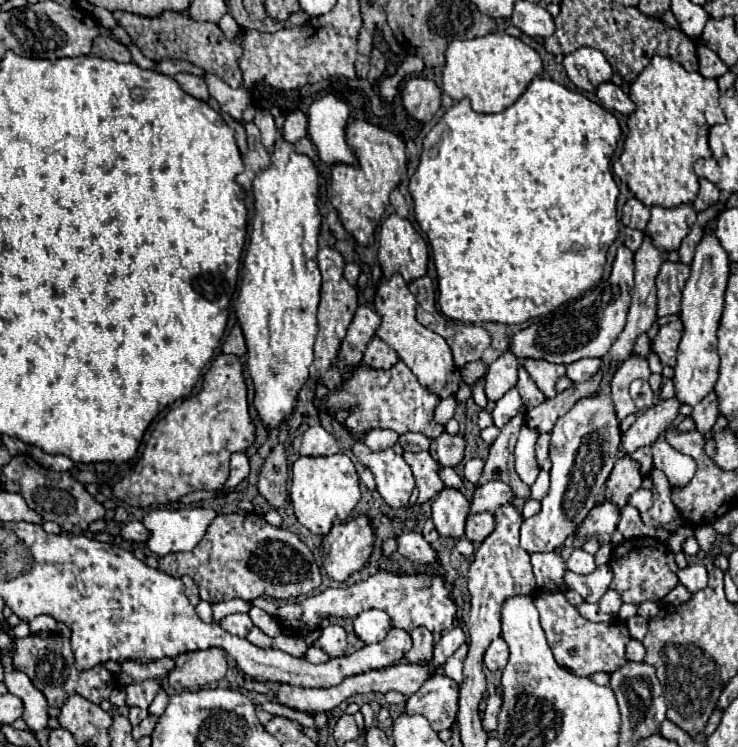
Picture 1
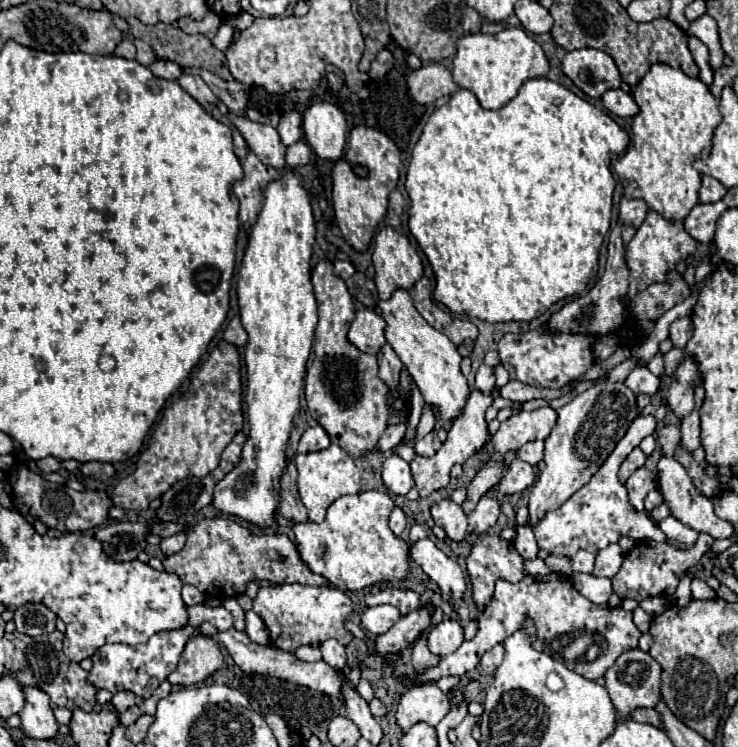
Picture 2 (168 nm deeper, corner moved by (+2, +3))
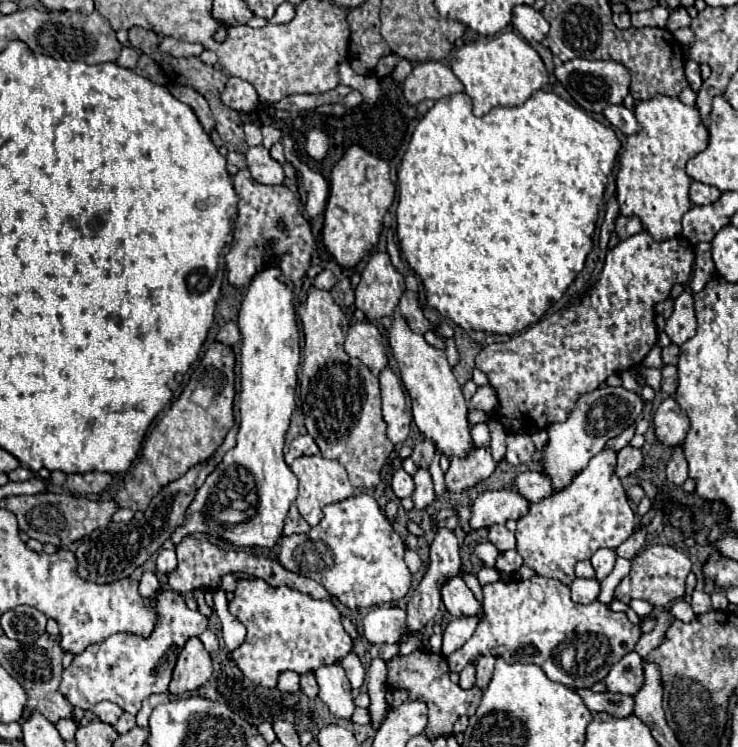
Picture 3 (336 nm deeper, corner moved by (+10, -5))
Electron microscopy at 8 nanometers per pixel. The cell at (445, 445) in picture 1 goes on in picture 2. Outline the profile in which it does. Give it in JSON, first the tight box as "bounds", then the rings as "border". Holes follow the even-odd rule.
{"bounds":[415,432,441,456],"border":[[[429,432],[425,438],[421,438],[417,444],[415,444],[415,452],[419,456],[433,456],[437,450],[441,448],[441,442],[437,438],[435,432]]]}

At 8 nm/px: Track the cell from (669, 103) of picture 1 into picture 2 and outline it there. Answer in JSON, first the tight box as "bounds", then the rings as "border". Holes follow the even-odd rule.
{"bounds":[615,64,721,222],"border":[[[653,64],[633,90],[641,112],[633,118],[633,142],[615,164],[624,181],[624,196],[647,202],[665,220],[681,222],[699,202],[701,174],[693,170],[697,158],[707,158],[713,146],[713,132],[721,122],[717,100],[699,78],[689,78],[667,64]]]}

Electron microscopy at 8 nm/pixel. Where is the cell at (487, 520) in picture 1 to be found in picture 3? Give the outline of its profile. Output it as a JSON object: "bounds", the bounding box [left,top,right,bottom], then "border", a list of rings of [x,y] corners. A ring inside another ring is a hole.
{"bounds":[471,490,529,532],"border":[[[493,490],[477,496],[471,508],[471,532],[491,524],[505,524],[509,518],[517,520],[529,512],[529,502],[515,490]]]}

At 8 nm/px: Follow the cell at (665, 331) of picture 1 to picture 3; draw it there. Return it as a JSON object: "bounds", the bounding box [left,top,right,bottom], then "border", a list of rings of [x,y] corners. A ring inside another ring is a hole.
{"bounds":[665,292,697,346],"border":[[[683,292],[675,300],[675,310],[665,324],[665,332],[673,344],[681,346],[695,334],[695,326],[697,322],[695,322],[695,312],[693,312],[693,296],[689,292]]]}

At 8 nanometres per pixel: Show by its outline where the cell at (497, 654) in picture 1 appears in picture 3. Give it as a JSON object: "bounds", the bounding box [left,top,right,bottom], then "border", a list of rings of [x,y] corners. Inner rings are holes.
{"bounds":[475,656,495,690],"border":[[[481,656],[477,662],[475,662],[475,668],[477,668],[477,686],[481,690],[487,688],[491,676],[493,676],[493,664],[495,664],[495,656]]]}

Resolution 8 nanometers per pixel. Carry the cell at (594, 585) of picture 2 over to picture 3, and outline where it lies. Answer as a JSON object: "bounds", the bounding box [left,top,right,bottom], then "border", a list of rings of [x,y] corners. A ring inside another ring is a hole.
{"bounds":[571,578,599,604],"border":[[[575,578],[571,584],[571,598],[577,604],[589,604],[593,600],[597,600],[599,596],[599,582],[595,578],[583,580],[583,578]]]}

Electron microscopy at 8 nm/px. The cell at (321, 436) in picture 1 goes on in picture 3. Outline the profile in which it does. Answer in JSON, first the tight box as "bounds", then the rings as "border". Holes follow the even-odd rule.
{"bounds":[285,434,319,464],"border":[[[305,434],[305,436],[299,436],[291,442],[291,446],[285,454],[285,462],[291,464],[299,456],[313,456],[313,454],[319,454],[319,448],[317,448],[315,440],[309,434]]]}

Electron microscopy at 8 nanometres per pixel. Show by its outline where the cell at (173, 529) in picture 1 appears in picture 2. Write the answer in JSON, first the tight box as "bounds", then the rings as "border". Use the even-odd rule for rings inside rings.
{"bounds":[161,532,185,556],"border":[[[181,532],[181,534],[177,534],[177,536],[171,536],[171,538],[165,538],[163,542],[161,542],[161,550],[163,550],[163,554],[165,556],[169,556],[169,554],[177,554],[183,546],[185,546],[185,532]]]}

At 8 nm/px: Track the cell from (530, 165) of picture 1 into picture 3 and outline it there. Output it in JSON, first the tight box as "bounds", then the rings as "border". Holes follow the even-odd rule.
{"bounds":[397,90,621,334],"border":[[[537,90],[521,106],[497,106],[485,118],[477,118],[471,112],[471,98],[463,92],[445,96],[435,102],[435,106],[419,120],[409,148],[401,160],[399,170],[399,206],[397,206],[397,236],[401,252],[405,254],[409,266],[423,280],[427,304],[435,308],[441,316],[453,320],[465,330],[485,330],[493,334],[519,334],[525,328],[537,324],[545,312],[563,298],[567,288],[577,280],[585,266],[585,258],[593,248],[593,232],[599,216],[599,206],[603,202],[603,192],[607,184],[607,174],[615,166],[617,152],[621,148],[619,138],[613,128],[587,116],[585,110],[571,106],[553,92]]]}

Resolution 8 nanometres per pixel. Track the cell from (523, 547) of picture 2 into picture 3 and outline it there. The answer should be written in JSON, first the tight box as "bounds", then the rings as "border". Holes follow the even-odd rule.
{"bounds":[489,526,517,552],"border":[[[489,526],[489,542],[493,542],[499,552],[517,548],[517,538],[513,532],[507,530],[507,526]]]}

